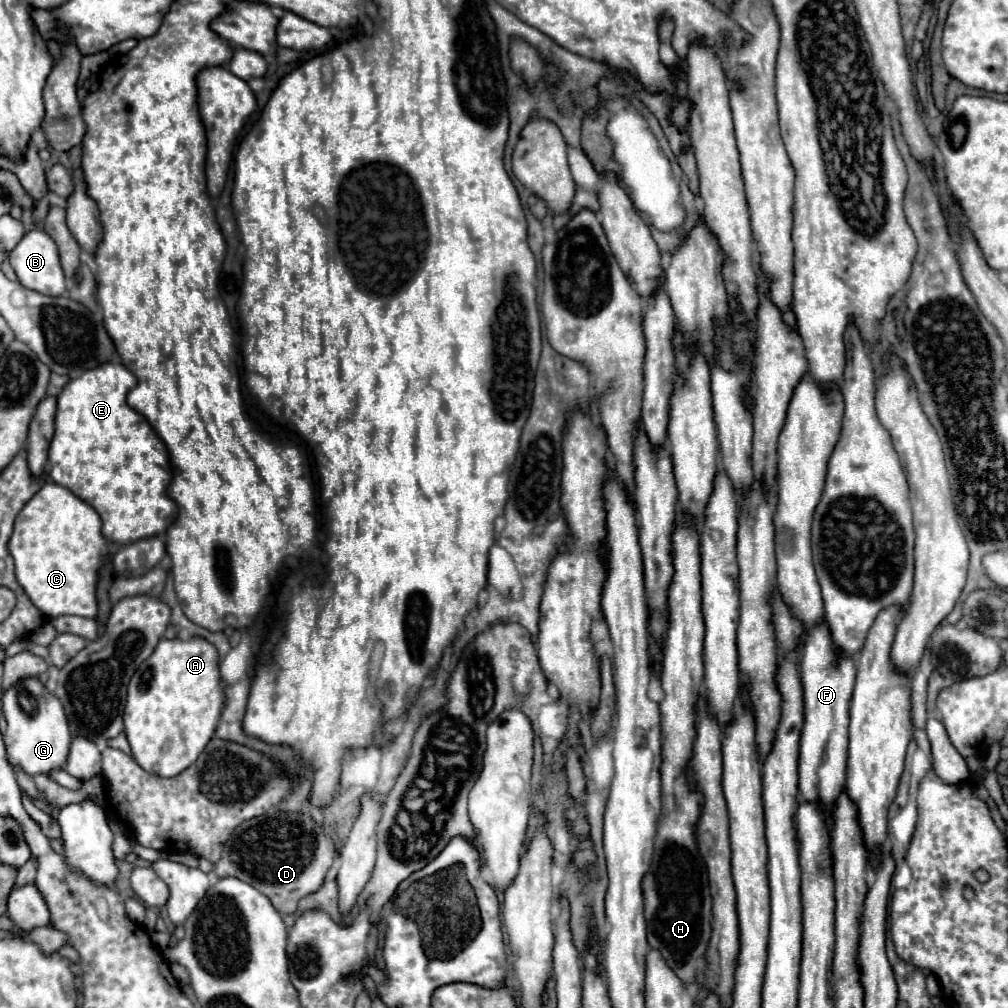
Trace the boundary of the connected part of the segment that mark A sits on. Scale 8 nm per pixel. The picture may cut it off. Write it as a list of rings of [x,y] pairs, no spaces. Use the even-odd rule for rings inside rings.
[[[192,637],[188,641],[160,639],[154,653],[136,669],[128,685],[124,733],[128,737],[132,757],[144,771],[156,777],[174,777],[182,773],[198,759],[206,743],[214,737],[216,721],[220,721],[220,709],[224,709],[224,693],[220,687],[216,647],[200,637]]]

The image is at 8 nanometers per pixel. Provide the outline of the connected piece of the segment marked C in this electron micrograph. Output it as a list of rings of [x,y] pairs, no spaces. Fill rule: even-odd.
[[[46,481],[42,489],[24,505],[24,509],[18,513],[14,523],[14,533],[8,541],[10,555],[14,557],[14,571],[16,581],[22,585],[28,599],[48,617],[56,619],[60,615],[80,615],[80,617],[96,617],[98,605],[96,605],[96,581],[98,571],[106,561],[108,555],[108,541],[100,533],[102,521],[98,513],[82,499],[78,499],[74,493],[70,493],[66,487]]]

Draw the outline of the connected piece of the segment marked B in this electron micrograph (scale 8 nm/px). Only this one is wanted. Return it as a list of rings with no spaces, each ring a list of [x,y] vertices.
[[[34,229],[22,237],[22,241],[10,251],[8,261],[18,277],[18,281],[36,293],[48,295],[48,297],[62,297],[66,293],[66,279],[62,273],[62,265],[58,259],[58,249],[52,237],[48,237],[44,231]]]

